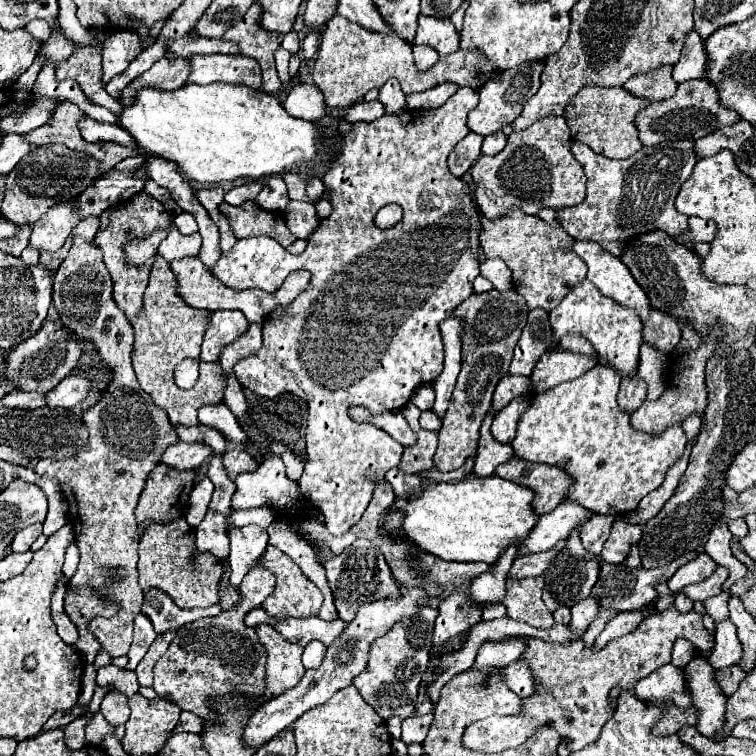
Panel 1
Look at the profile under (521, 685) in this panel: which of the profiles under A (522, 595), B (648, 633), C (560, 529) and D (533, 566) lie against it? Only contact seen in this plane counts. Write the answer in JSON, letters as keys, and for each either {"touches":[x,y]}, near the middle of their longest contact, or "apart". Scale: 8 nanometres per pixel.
{"A":"apart","B":{"touches":[532,676]},"C":"apart","D":"apart"}

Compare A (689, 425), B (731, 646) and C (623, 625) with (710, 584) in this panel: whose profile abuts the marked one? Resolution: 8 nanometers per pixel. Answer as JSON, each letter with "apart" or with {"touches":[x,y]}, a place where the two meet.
{"A":"apart","B":"apart","C":"apart"}

